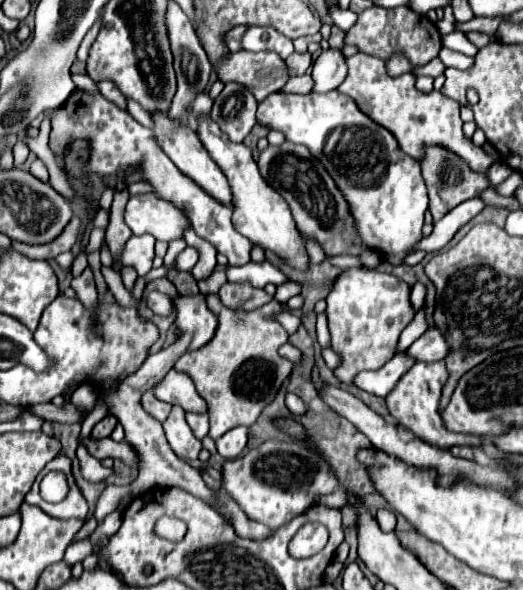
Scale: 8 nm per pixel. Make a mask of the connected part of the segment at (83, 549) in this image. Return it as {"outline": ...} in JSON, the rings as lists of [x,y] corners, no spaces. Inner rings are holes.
{"outline":[[[87,539],[87,541],[83,541],[83,543],[73,543],[73,545],[69,545],[69,549],[65,551],[65,561],[69,563],[69,565],[75,565],[77,561],[83,561],[89,553],[91,553],[91,541]]]}

